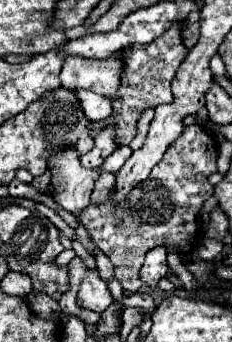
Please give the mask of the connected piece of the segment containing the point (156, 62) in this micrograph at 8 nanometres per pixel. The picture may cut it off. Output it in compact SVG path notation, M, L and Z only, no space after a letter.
M173 25L167 33L163 33L159 39L155 39L149 45L143 45L143 47L135 45L135 47L129 47L127 51L123 51L125 71L121 75L121 97L113 101L113 115L109 119L93 123L91 135L97 135L97 131L109 123L115 123L117 125L117 145L129 145L137 133L137 119L139 119L141 111L147 107L157 107L161 103L173 101L171 79L175 77L177 67L181 65L185 55L187 55L187 47L181 41L181 31L177 25Z

